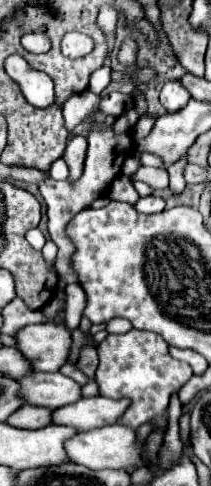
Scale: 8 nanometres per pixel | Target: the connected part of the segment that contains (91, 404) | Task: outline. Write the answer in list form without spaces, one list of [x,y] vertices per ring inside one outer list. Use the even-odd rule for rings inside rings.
[[[82,398],[66,408],[54,410],[54,424],[70,424],[76,426],[78,430],[92,430],[92,428],[102,428],[108,424],[116,424],[120,416],[128,410],[130,400],[120,398]]]

